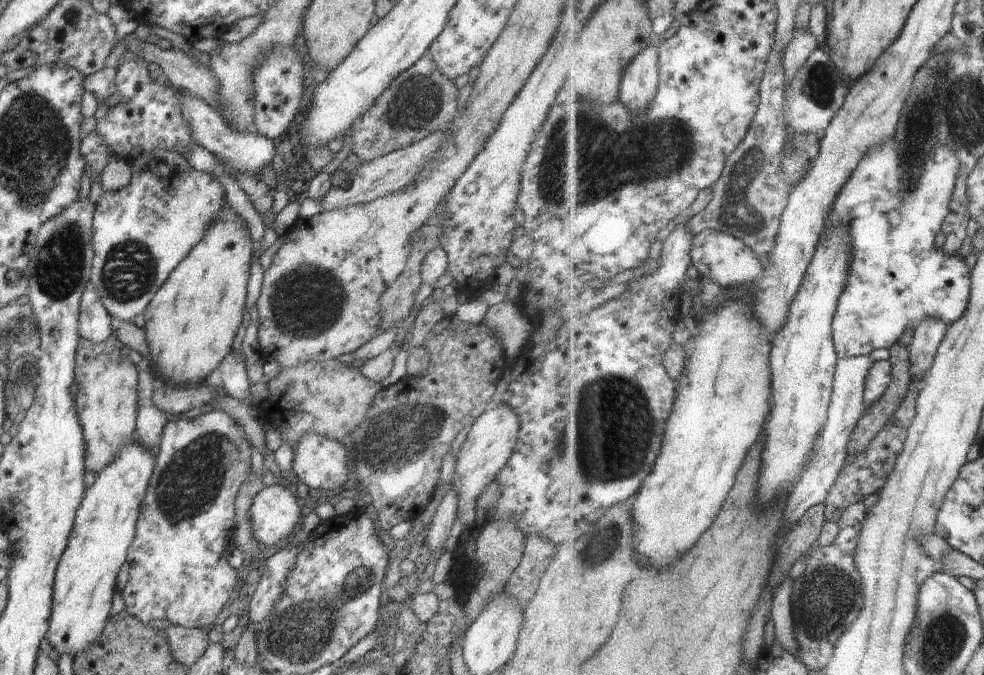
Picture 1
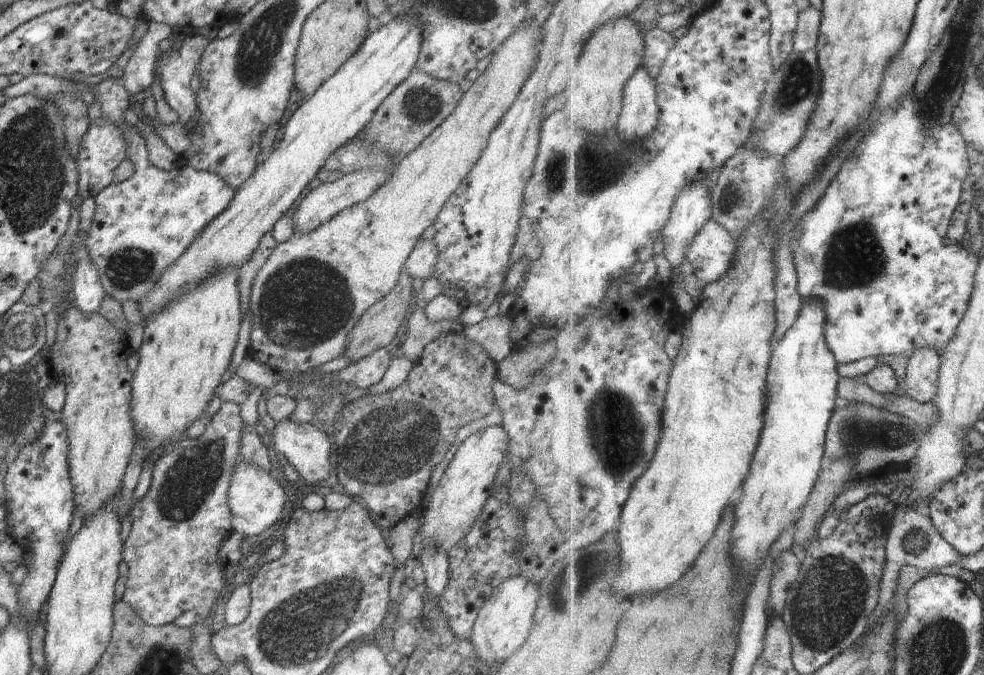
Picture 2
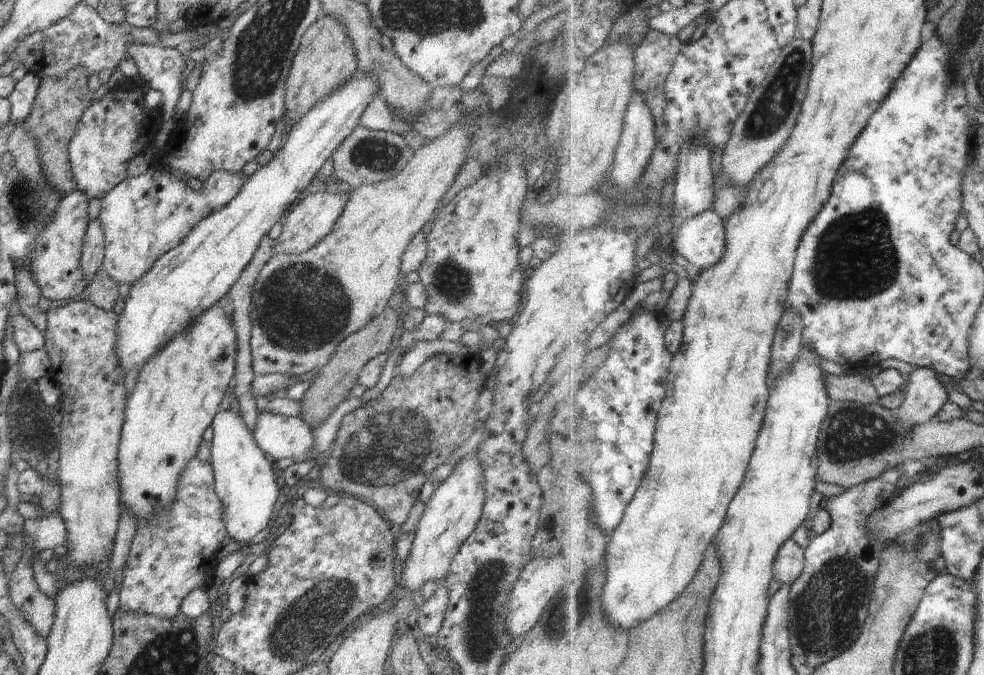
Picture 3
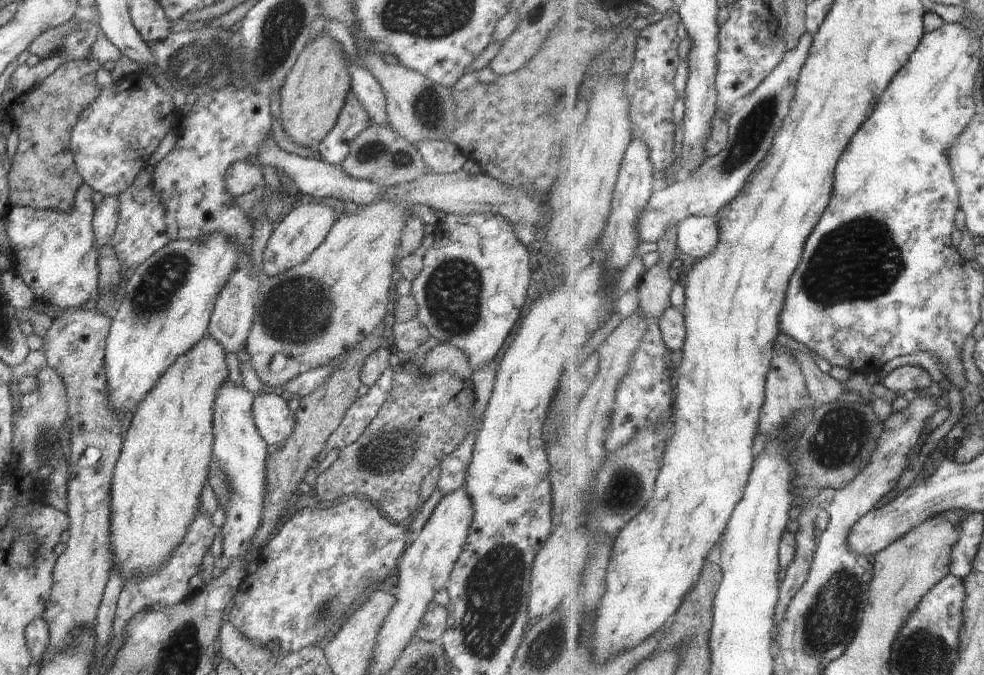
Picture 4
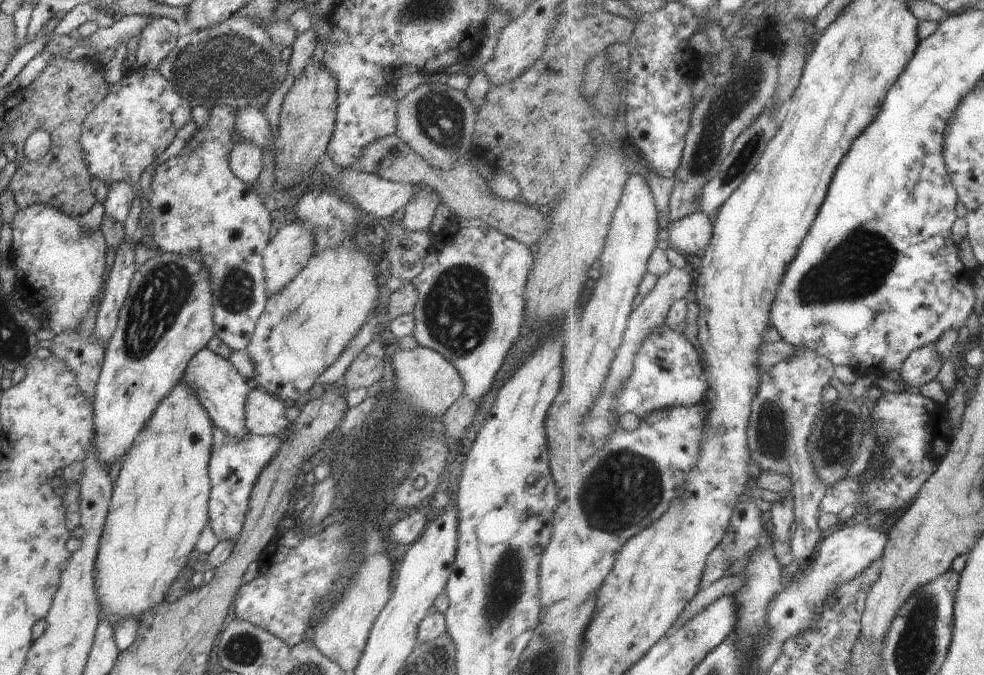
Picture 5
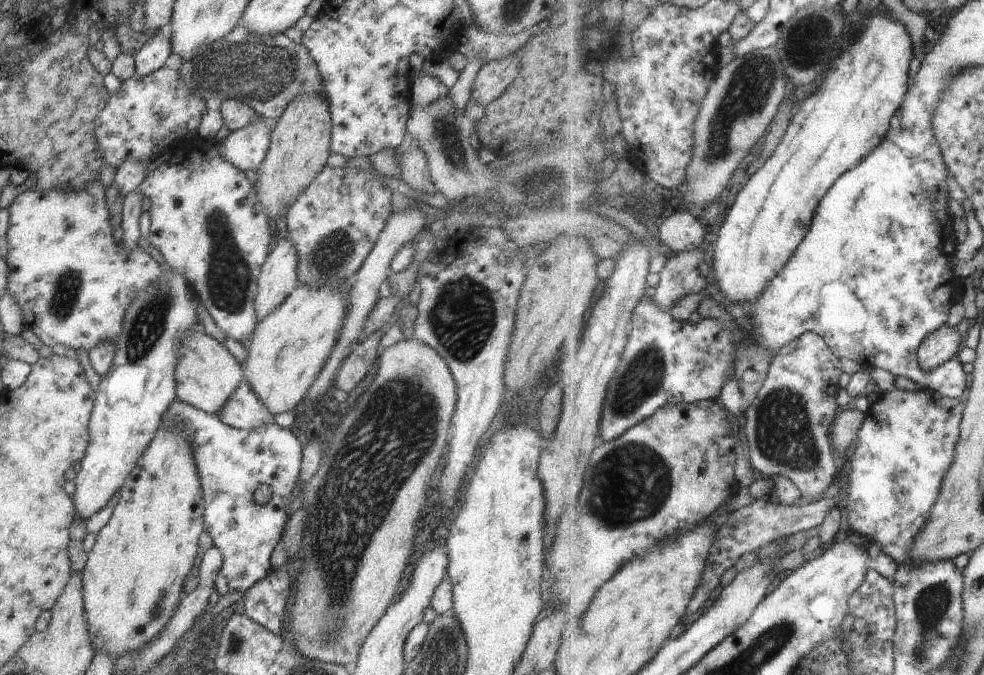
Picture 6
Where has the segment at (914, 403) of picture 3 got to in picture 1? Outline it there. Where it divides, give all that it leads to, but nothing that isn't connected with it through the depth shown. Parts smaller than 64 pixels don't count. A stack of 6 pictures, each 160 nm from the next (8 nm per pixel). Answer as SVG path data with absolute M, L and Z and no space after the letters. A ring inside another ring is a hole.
M928 316L922 320L915 329L912 350L912 371L920 378L926 378L931 372L936 361L936 356L944 340L947 339L950 325L942 320L934 320L934 316Z

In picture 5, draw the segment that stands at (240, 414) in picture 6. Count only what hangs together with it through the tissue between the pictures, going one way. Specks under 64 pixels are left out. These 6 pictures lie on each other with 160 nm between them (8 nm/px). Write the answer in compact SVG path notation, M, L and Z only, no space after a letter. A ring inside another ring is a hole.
M249 390L244 405L244 420L250 433L262 436L283 436L300 410L268 392Z

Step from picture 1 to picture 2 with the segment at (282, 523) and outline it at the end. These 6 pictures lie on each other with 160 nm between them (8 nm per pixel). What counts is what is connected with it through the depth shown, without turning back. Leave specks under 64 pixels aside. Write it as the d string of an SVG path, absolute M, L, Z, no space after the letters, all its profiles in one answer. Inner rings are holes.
M250 461L238 463L231 474L228 487L228 506L232 513L231 525L242 536L258 535L279 522L286 504L284 485L262 467Z

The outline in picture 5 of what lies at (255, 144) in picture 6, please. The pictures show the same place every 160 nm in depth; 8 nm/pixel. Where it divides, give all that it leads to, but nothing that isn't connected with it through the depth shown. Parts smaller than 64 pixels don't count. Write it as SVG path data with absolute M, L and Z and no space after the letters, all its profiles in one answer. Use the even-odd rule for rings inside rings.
M240 140L229 152L229 170L232 179L252 183L259 178L263 162L262 150L252 141Z

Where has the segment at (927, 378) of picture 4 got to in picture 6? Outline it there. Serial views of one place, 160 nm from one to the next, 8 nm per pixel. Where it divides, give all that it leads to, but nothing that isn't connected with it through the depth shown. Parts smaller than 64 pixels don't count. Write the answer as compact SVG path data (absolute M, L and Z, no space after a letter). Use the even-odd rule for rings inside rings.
M944 325L934 331L920 345L919 359L922 366L930 370L958 357L958 351L964 346L965 339L966 337L960 337L956 327Z

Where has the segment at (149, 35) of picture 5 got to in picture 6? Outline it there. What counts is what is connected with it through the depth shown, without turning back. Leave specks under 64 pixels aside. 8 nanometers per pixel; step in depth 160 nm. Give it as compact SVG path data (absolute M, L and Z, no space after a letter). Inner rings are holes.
M167 30L151 35L150 40L135 54L135 75L145 77L160 70L172 54Z

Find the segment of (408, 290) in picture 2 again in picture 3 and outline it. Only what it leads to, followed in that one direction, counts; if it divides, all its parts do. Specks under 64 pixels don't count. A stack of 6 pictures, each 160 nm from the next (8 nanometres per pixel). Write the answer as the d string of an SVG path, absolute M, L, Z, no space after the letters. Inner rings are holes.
M396 290L390 297L386 310L382 311L382 314L372 320L364 329L345 338L333 352L330 362L318 370L315 380L303 394L303 398L300 401L300 418L306 421L312 430L326 422L327 418L334 412L334 409L342 401L350 398L350 390L356 386L359 372L364 368L364 365L375 356L389 351L388 348L392 344L391 338L396 326L398 326L396 322L400 318L400 312L402 311L402 299L405 296L405 292Z

